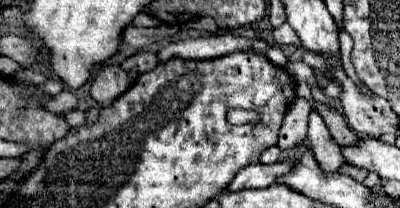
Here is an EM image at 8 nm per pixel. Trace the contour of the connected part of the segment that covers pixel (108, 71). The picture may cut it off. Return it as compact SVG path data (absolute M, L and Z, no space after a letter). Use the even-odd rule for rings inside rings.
M102 66L96 70L96 76L92 78L92 86L90 86L90 96L108 106L110 102L114 102L126 88L130 86L128 74L120 68L120 66Z

